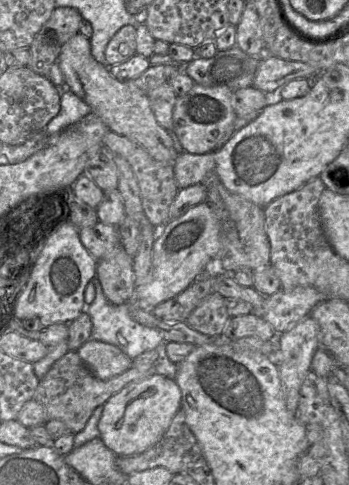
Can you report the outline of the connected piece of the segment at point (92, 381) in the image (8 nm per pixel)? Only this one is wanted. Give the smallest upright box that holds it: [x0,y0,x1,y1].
[34,351,155,433]

